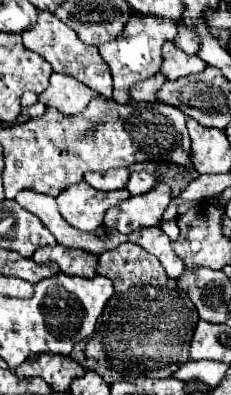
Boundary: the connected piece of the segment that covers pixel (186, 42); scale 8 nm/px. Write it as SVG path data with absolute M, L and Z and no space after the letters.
M178 22L178 38L174 42L188 54L196 54L196 50L198 50L198 36L194 32L186 30L186 26L182 22Z

